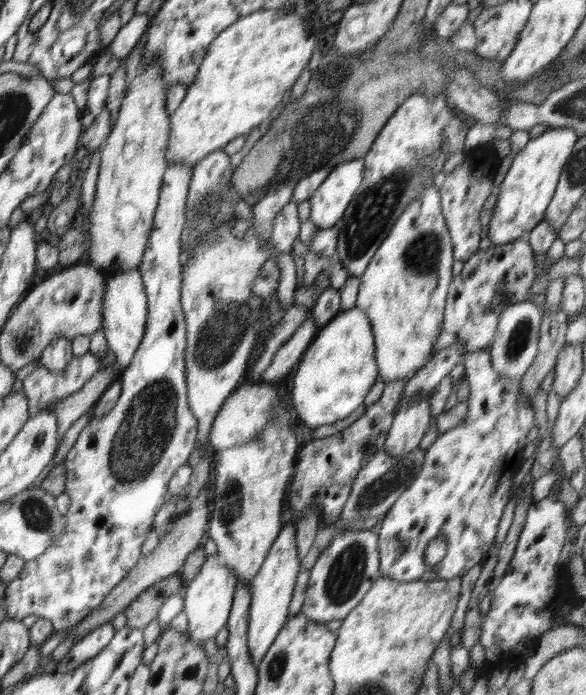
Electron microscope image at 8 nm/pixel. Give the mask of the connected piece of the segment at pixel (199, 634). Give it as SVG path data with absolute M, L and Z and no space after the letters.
M219 555L206 556L206 563L198 575L185 585L182 593L184 599L184 614L188 618L188 627L184 634L193 644L215 638L221 628L227 626L228 618L234 602L237 580L231 570L221 563Z

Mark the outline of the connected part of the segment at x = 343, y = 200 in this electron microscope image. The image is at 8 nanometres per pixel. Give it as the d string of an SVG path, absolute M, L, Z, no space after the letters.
M360 157L333 166L326 180L311 195L309 219L316 227L333 227L344 216L361 185L363 164L363 157Z

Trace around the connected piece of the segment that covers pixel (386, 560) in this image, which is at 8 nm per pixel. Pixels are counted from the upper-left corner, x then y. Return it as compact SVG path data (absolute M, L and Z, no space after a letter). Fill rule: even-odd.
M482 348L464 357L465 379L470 389L465 420L438 436L431 447L425 450L424 463L419 473L377 526L379 570L381 575L394 581L414 582L427 578L452 580L462 578L471 568L480 564L494 545L502 510L511 499L510 480L526 456L526 436L535 422L532 401L521 398L521 378L500 376L492 368L491 353ZM438 537L446 539L448 550L438 564L426 566L424 551L428 543Z

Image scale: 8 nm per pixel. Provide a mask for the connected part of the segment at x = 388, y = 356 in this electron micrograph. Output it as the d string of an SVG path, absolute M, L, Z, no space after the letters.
M436 185L425 188L424 194L420 194L420 198L415 199L410 205L406 206L406 210L400 214L393 224L391 231L388 236L381 242L378 250L374 253L374 256L370 259L366 270L359 276L360 285L357 296L355 307L366 313L369 318L370 324L372 325L372 332L374 335L375 345L375 359L377 362L377 371L379 372L380 378L387 382L394 381L406 381L412 377L418 369L426 364L431 359L433 354L434 346L438 342L440 336L441 324L443 321L443 314L445 309L445 302L447 299L447 290L452 280L452 264L454 264L453 257L453 244L449 235L447 224L445 223L444 215L441 210L441 197L439 194L439 188Z

